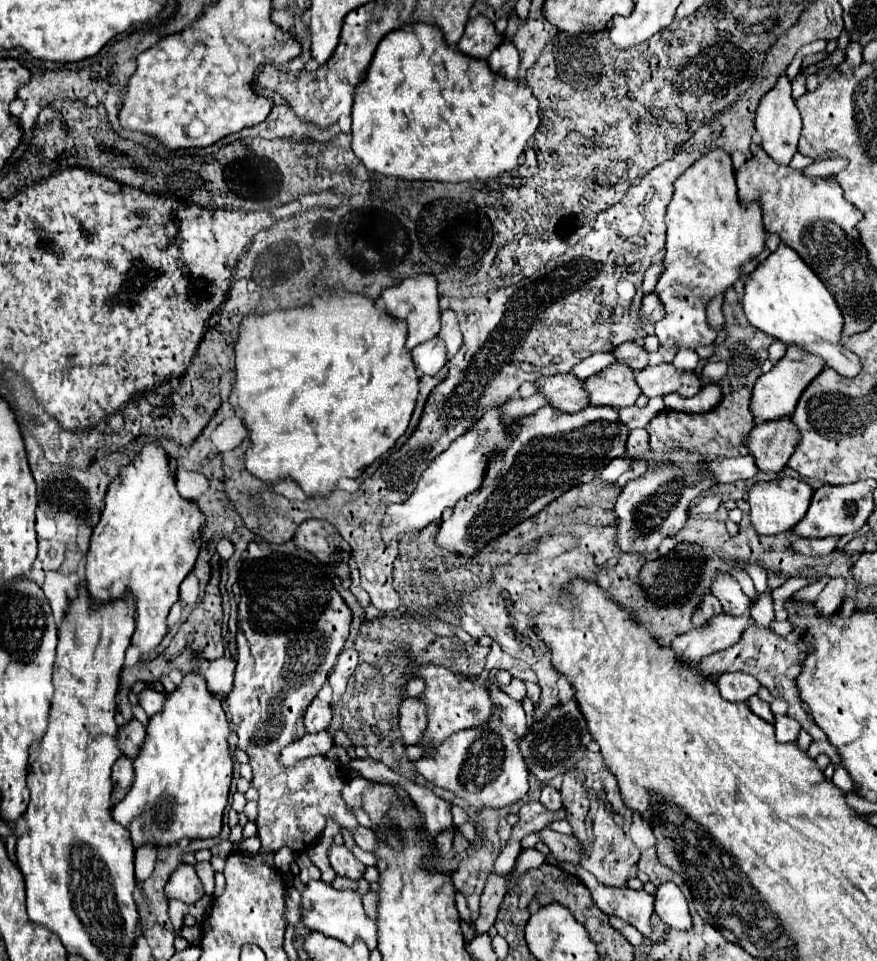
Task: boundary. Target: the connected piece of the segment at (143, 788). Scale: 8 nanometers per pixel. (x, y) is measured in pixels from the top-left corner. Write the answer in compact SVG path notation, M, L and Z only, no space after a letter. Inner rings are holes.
M184 676L182 684L176 688L176 692L166 696L164 710L150 718L146 726L146 744L142 746L142 752L134 758L134 782L126 796L112 806L110 814L112 818L122 824L132 838L134 848L142 848L146 844L154 846L170 846L176 844L182 838L188 840L204 840L204 838L216 838L220 834L223 825L230 782L232 782L232 756L228 750L228 720L222 710L220 700L216 700L208 688L204 676ZM158 800L170 800L172 810L170 814L160 822L158 820Z

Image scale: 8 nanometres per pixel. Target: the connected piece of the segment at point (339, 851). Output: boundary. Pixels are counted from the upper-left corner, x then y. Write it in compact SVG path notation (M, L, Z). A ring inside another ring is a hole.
M334 846L328 850L330 864L338 876L348 876L352 880L360 880L364 876L366 866L354 858L354 854L346 846Z

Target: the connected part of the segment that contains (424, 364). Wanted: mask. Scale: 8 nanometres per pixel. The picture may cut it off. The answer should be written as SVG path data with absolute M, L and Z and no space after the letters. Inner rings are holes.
M428 340L426 344L418 344L412 350L412 362L418 374L438 374L440 368L446 364L446 346L440 340Z

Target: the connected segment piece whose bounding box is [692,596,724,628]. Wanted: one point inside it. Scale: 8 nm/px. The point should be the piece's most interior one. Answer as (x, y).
(710, 606)

